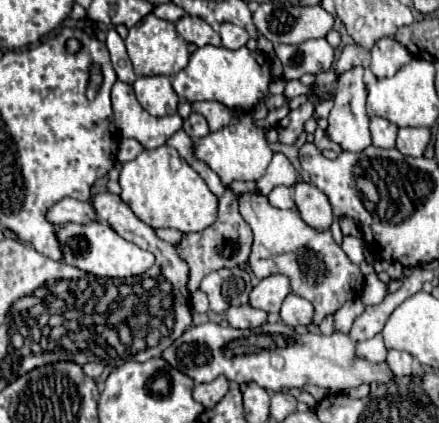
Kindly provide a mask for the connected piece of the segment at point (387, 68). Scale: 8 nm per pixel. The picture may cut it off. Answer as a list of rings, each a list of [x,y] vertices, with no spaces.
[[[384,37],[380,39],[372,51],[372,63],[370,63],[370,71],[376,77],[392,77],[400,67],[404,67],[406,63],[410,63],[414,57],[410,55],[410,51],[400,45],[396,39],[392,37]]]

